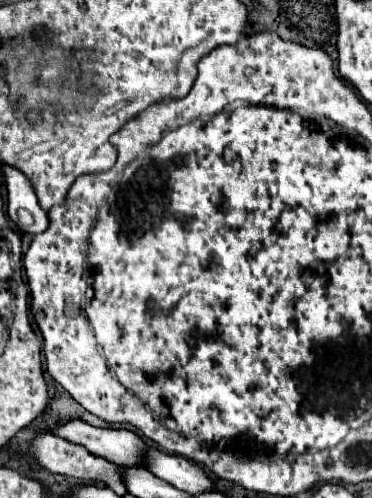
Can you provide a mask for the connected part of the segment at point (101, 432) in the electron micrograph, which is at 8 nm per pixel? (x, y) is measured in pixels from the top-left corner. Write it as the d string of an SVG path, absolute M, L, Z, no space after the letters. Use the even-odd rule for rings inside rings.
M71 418L67 422L57 422L51 428L51 434L85 446L97 458L105 458L117 466L143 466L145 444L131 430L97 428L79 418Z

